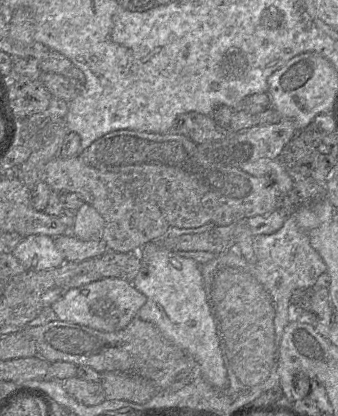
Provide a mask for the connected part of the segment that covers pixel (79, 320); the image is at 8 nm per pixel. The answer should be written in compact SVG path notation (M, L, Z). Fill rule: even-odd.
M103 278L69 289L61 299L51 305L51 308L58 320L103 332L114 332L126 327L137 316L146 300L145 295L140 293L132 282L120 278Z

